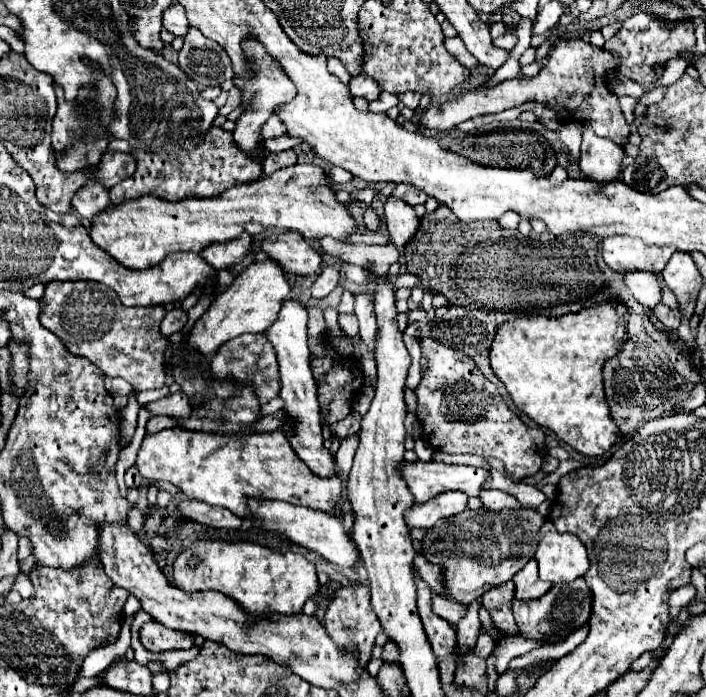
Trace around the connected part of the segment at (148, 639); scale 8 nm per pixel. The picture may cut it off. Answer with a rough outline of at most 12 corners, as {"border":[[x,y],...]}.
{"border":[[145,622],[139,636],[153,652],[191,648],[193,634]]}

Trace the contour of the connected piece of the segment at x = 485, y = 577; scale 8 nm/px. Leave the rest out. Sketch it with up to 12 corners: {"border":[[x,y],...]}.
{"border":[[463,510],[425,532],[441,596],[471,604],[533,556],[535,510]]}

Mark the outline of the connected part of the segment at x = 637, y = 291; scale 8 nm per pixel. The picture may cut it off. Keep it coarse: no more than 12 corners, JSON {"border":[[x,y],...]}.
{"border":[[631,272],[625,284],[633,298],[653,310],[661,302],[659,276]]}

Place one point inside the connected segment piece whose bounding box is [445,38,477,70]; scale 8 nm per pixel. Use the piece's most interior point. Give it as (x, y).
(456, 47)

